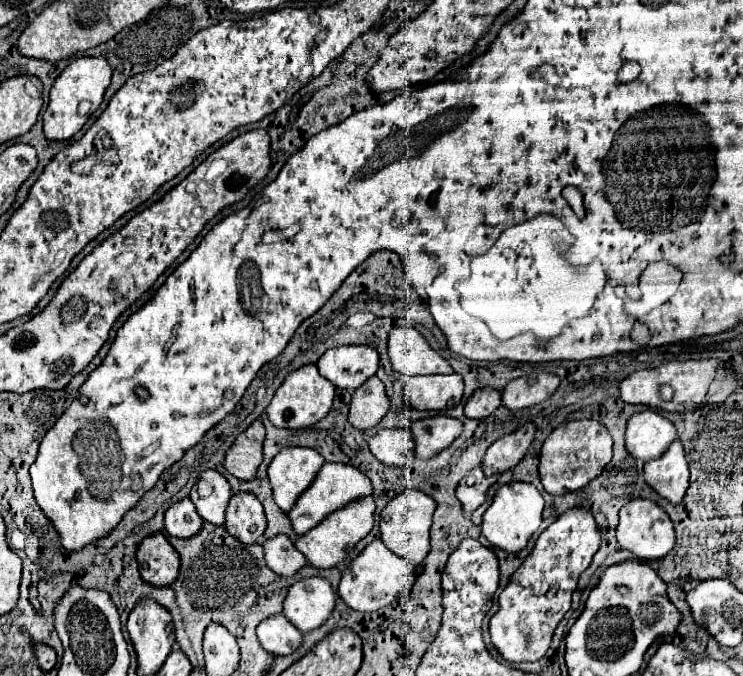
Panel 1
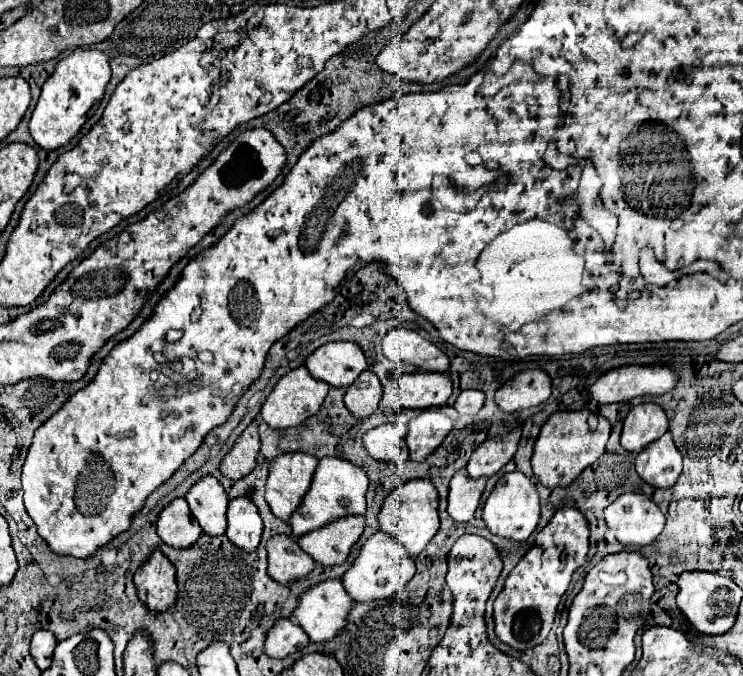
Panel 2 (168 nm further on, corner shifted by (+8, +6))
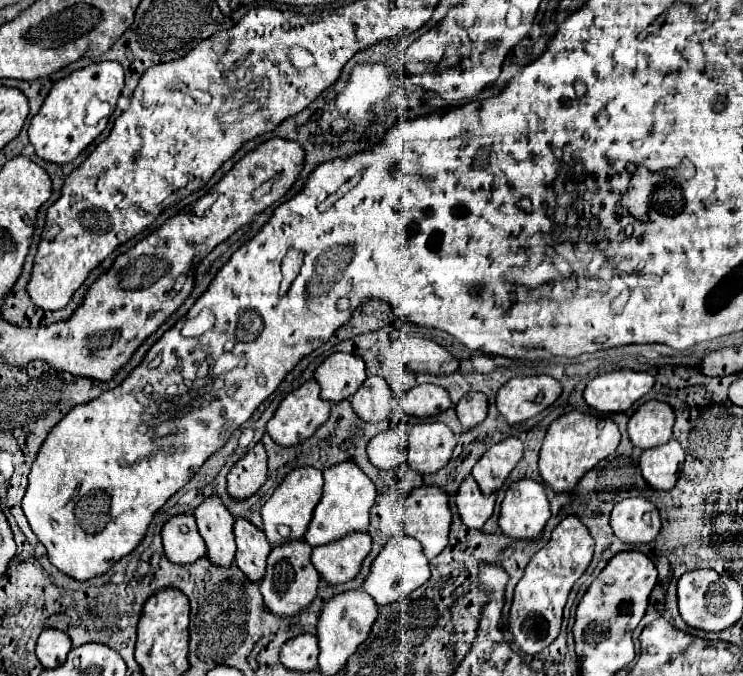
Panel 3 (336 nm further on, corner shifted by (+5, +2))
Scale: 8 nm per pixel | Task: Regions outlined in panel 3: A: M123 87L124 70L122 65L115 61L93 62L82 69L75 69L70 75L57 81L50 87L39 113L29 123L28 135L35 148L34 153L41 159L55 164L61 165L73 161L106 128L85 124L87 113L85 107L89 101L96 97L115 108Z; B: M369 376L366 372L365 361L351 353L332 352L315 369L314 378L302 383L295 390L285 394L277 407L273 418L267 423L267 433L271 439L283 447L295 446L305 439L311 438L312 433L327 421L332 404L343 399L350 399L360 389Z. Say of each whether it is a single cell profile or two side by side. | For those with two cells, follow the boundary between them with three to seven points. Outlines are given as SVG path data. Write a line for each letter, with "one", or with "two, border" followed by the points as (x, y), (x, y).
A: one
B: two, border (313, 378), (319, 385), (319, 396), (332, 403)

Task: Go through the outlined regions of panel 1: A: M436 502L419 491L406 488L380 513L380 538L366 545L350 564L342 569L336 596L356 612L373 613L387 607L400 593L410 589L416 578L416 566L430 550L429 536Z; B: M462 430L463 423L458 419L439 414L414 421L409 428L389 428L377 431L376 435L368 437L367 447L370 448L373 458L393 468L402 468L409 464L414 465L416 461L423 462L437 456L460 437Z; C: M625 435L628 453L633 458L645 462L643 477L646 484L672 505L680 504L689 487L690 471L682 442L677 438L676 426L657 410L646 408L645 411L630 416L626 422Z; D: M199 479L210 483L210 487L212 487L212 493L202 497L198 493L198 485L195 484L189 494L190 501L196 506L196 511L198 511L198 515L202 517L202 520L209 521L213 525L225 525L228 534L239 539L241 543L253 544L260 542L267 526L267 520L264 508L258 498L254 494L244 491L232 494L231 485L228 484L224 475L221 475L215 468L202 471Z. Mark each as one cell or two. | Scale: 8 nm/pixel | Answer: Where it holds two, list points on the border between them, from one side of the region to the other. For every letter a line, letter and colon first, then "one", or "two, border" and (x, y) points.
A: two, border (379, 538), (395, 554), (407, 559), (415, 566)
B: two, border (409, 428), (408, 430), (413, 438), (414, 457), (416, 460)
C: two, border (676, 437), (662, 454), (645, 462)
D: two, border (232, 494), (225, 508), (223, 524)

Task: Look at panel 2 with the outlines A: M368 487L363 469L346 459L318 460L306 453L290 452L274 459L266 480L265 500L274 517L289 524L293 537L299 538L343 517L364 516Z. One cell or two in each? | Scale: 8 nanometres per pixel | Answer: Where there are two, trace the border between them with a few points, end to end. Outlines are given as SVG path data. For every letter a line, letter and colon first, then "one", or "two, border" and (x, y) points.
A: two, border (319, 460), (309, 488), (299, 505), (291, 513), (289, 523)

